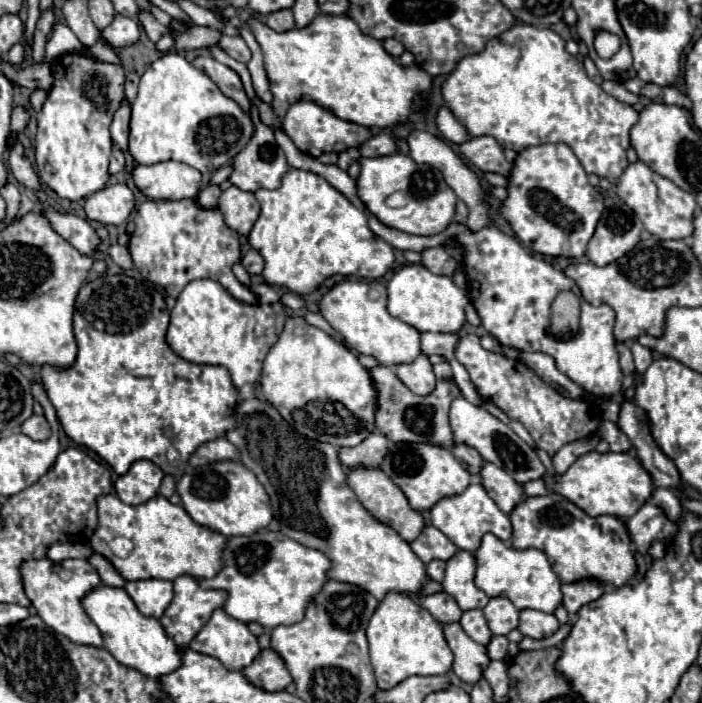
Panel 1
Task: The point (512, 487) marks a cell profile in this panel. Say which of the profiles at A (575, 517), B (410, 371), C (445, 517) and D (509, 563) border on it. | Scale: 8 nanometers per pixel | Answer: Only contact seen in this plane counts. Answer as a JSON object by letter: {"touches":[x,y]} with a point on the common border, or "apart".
{"A":{"touches":[516,506]},"B":"apart","C":{"touches":[492,498]},"D":"apart"}

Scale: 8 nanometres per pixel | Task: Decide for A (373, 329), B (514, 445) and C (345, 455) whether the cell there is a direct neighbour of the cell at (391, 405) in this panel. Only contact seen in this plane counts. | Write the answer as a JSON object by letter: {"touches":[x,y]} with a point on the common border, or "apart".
{"A":{"touches":[386,365]},"B":{"touches":[449,421]},"C":{"touches":[384,435]}}

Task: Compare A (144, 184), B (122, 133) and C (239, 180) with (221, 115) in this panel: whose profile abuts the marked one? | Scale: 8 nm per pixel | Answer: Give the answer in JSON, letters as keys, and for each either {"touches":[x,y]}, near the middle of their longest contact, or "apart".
{"A":{"touches":[176,161]},"B":{"touches":[129,127]},"C":{"touches":[248,140]}}

